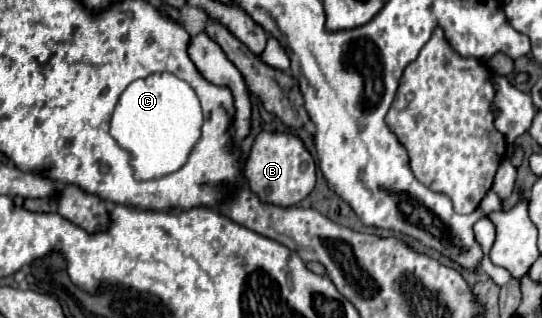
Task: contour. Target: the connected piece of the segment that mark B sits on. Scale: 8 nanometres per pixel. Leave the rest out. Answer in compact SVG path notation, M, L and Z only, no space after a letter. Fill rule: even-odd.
M260 132L246 160L244 176L250 190L256 192L262 202L292 206L312 192L316 184L316 164L298 136L290 132Z

